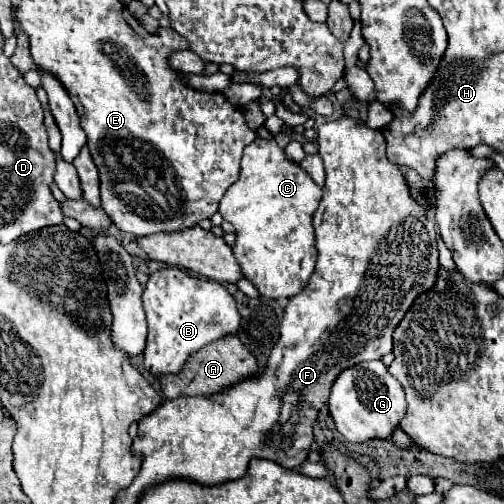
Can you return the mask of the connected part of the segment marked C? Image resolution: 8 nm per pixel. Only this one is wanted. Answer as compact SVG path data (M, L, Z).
M256 138L244 148L240 178L234 182L224 198L220 200L218 212L236 228L236 244L232 246L234 256L244 272L244 276L258 288L262 298L290 298L298 294L310 280L318 252L314 252L314 226L312 216L322 200L322 188L318 188L312 178L296 164L290 162L284 150L274 140Z

